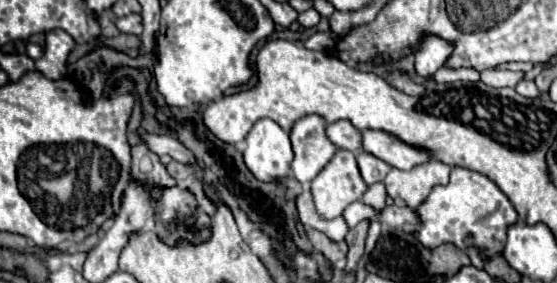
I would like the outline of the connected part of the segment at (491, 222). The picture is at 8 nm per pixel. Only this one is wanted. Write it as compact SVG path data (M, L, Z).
M455 166L451 170L449 184L435 186L427 202L423 202L417 212L421 216L421 230L415 232L415 236L421 240L423 246L435 248L441 242L453 242L459 248L467 248L469 244L473 244L477 250L481 250L483 256L491 256L503 250L507 226L517 220L515 206L499 190L499 186L485 174L463 166Z

